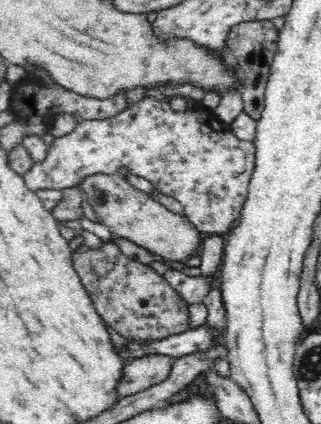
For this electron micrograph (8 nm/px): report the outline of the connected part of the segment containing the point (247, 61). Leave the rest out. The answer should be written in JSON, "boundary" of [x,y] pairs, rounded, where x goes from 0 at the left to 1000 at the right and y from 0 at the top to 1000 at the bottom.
{"boundary":[[[788,47],[751,52],[723,64],[704,106],[732,130],[741,144],[738,165],[748,170],[754,238],[760,264],[794,285],[810,283],[826,255],[826,212],[841,179],[850,134],[863,127],[863,97],[869,71],[847,47]]]}

